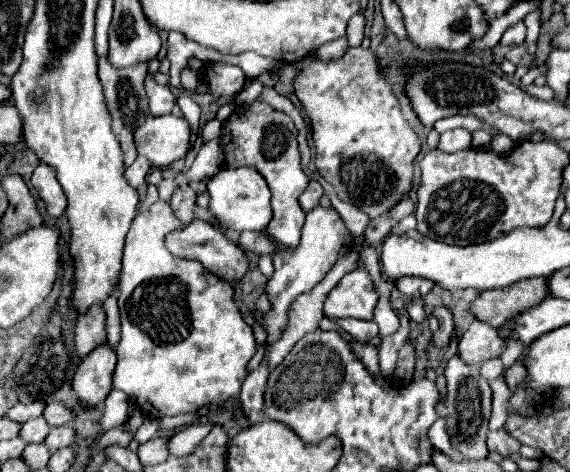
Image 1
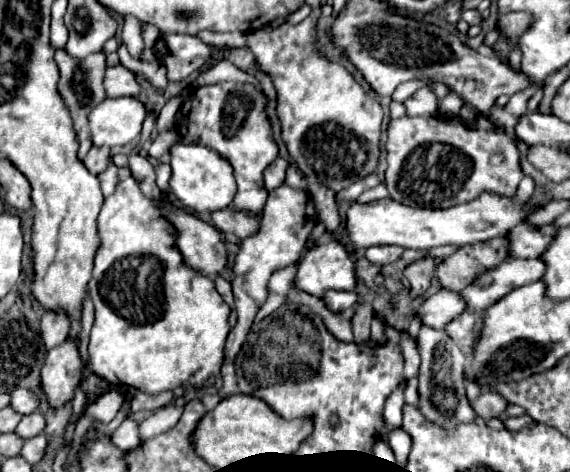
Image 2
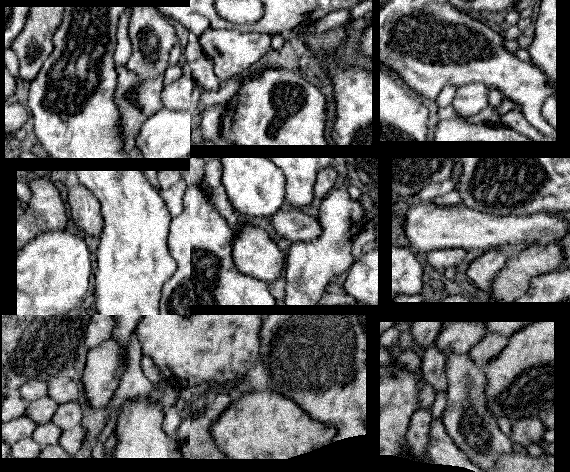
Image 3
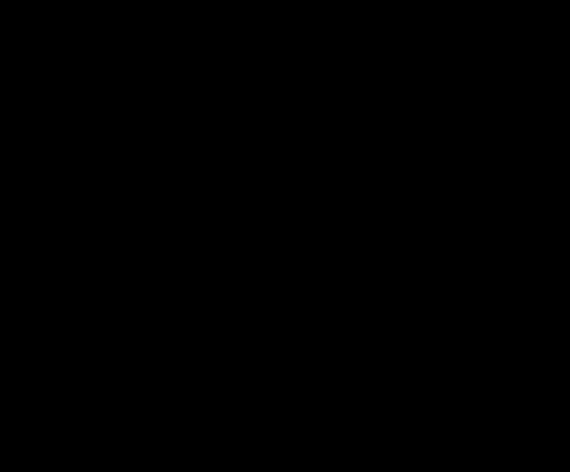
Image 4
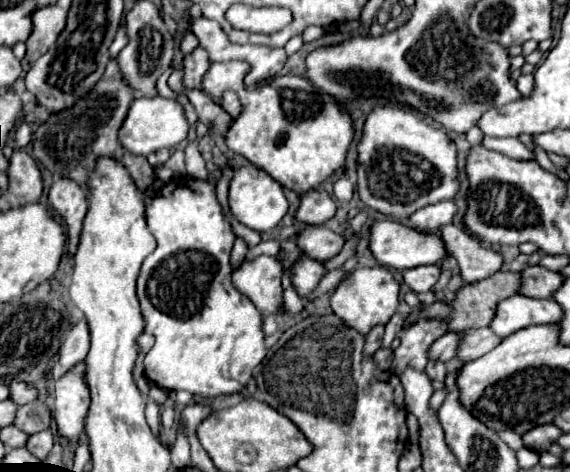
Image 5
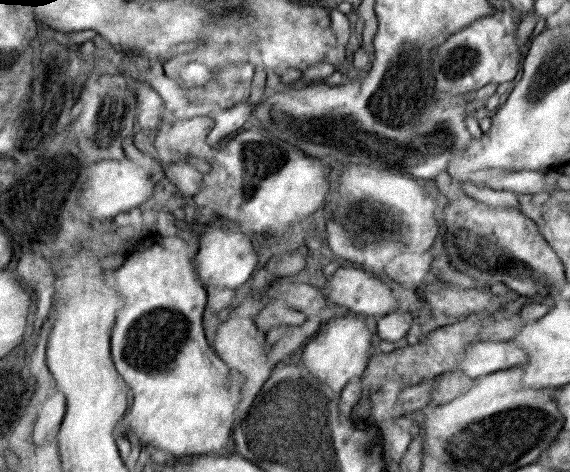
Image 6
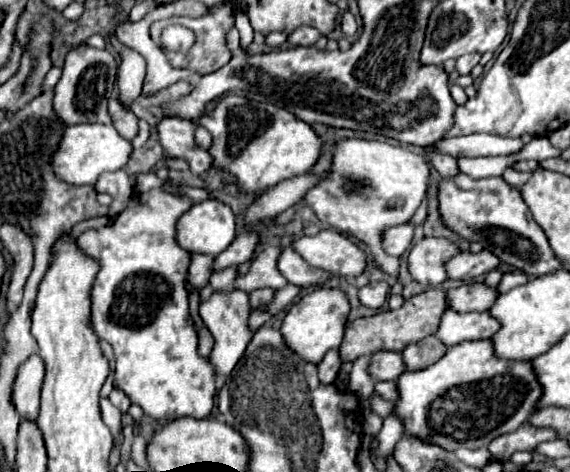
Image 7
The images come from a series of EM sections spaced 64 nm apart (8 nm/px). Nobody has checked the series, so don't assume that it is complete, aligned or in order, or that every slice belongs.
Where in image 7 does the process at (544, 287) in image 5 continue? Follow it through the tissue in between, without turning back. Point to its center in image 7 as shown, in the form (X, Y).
(470, 298)

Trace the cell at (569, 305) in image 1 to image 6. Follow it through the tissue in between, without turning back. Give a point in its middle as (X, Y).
(481, 358)

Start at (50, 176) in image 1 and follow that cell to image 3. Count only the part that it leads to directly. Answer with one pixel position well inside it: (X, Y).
(85, 209)

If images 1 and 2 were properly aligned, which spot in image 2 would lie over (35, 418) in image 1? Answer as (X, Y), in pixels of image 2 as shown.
(14, 404)

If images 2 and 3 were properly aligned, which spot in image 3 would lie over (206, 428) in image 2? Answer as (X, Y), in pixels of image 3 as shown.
(237, 422)

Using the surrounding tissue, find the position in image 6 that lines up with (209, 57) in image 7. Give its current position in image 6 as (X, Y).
(223, 94)

